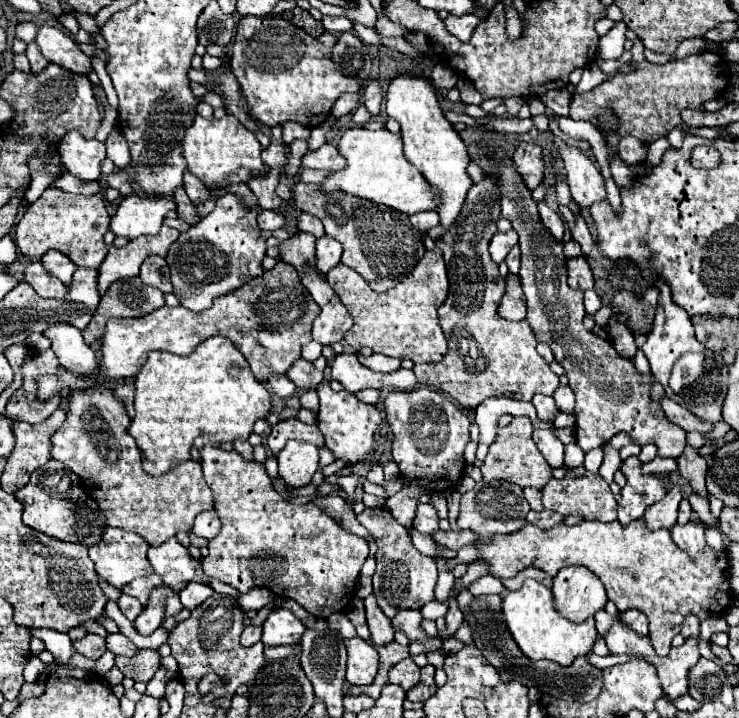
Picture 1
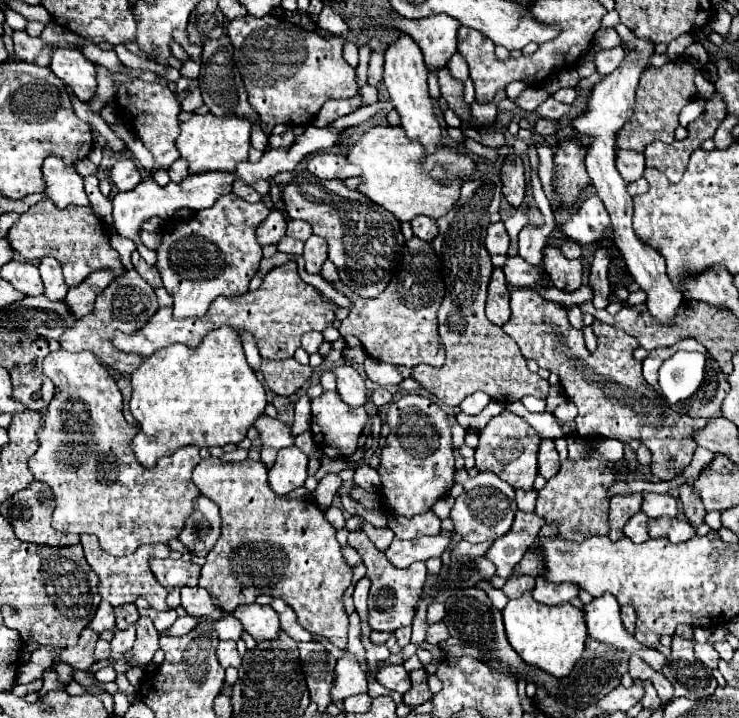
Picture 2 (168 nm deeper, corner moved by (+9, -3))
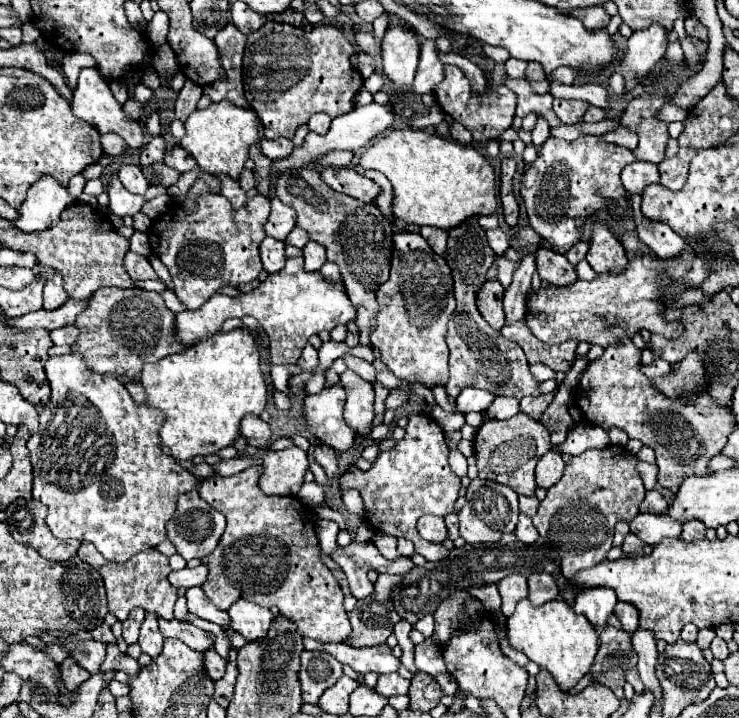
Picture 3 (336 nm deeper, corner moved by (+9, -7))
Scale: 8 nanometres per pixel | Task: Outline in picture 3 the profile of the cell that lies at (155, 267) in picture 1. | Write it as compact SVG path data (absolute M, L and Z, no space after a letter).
M127 252L125 270L133 280L157 280L157 274L151 268L149 260L145 256L135 254L135 252Z

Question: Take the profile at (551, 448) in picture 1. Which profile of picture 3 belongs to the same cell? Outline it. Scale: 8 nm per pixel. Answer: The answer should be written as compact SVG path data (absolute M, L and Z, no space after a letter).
M549 450L545 456L541 456L537 462L537 470L535 470L537 486L551 488L553 484L557 484L559 478L563 476L563 466L565 462L561 458L561 452L557 450Z

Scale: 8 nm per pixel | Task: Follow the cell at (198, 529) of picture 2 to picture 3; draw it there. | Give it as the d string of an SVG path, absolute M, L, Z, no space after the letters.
M197 490L179 496L177 512L167 522L167 538L175 544L177 552L185 560L193 560L193 558L201 560L209 552L213 552L219 544L219 538L223 536L223 530L225 530L225 516L221 512L217 512L215 508L211 508L205 500L201 500Z

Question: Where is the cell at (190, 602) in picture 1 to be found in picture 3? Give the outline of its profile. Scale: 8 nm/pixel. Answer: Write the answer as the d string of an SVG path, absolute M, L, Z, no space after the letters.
M189 588L187 594L187 608L191 614L203 618L203 620L209 620L209 622L215 622L215 624L221 624L223 628L229 626L229 614L215 608L213 602L205 596L205 592L201 588Z

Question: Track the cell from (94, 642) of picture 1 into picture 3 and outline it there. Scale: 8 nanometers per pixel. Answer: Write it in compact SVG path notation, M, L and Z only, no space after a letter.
M67 658L63 664L61 664L61 676L63 676L63 682L67 686L69 692L73 692L81 682L85 682L91 674L85 672L85 668L81 668L73 658Z

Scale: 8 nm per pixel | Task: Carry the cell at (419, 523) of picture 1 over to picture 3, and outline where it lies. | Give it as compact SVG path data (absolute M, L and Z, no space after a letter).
M423 516L419 522L417 522L417 530L419 534L429 540L429 542L443 542L447 538L447 528L445 528L445 522L443 518L439 516Z

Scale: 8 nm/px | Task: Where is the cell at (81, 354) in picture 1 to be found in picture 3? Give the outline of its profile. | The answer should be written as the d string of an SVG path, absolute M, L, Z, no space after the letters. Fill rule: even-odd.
M67 354L67 356L51 356L45 362L45 374L51 386L51 398L49 404L43 406L43 412L39 414L39 432L33 434L27 442L29 454L31 454L31 464L33 464L33 498L41 500L43 504L47 504L49 512L49 528L53 532L55 538L59 540L69 540L69 538L77 538L77 540L87 540L93 542L95 548L109 558L111 562L127 562L133 554L145 550L145 548L155 548L157 544L161 544L163 540L167 540L167 532L165 532L165 524L171 520L173 512L177 512L177 496L185 494L193 488L197 488L197 476L191 474L189 470L185 470L183 466L179 466L179 462L171 456L165 456L159 448L159 426L163 422L161 412L155 412L153 408L145 408L145 404L135 404L129 396L129 392L125 390L125 386L115 378L115 376L107 376L107 374L97 374L91 368L87 368L85 360L81 360L79 354ZM75 398L83 398L83 402L89 404L71 404Z

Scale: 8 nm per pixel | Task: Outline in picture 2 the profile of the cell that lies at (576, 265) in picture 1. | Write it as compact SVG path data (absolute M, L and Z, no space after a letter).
M557 246L543 250L543 270L559 290L575 292L581 288L581 262L567 260Z

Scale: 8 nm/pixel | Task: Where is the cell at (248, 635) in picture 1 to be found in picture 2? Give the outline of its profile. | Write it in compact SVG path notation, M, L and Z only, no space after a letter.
M231 640L219 642L219 646L217 646L217 660L221 662L223 668L229 668L229 666L237 668L241 664L241 656L237 652L235 642L231 642Z

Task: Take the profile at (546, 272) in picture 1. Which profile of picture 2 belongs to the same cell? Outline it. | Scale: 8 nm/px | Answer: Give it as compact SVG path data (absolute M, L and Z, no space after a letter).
M517 290L511 294L511 318L501 328L517 342L527 360L535 360L549 372L559 374L565 396L579 408L575 422L581 438L597 434L621 442L639 440L653 454L651 474L659 480L673 480L689 466L697 448L693 434L705 428L707 418L695 420L677 414L667 406L665 398L643 380L641 362L633 358L633 350L639 348L633 336L599 320L593 326L597 350L589 352L583 342L583 332L569 324L565 306L547 302L533 290Z

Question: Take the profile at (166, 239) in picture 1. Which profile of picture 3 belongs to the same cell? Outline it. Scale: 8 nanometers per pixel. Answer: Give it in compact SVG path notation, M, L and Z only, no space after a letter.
M69 298L63 306L59 306L57 310L37 310L37 312L29 312L21 318L7 318L7 324L15 330L35 330L35 328L43 328L43 330L55 330L55 328L63 328L67 324L73 324L77 320L77 316L85 310L85 304L89 304L89 300L73 300Z

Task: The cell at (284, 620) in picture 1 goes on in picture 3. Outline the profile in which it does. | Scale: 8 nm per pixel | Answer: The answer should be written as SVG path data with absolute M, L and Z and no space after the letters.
M237 600L227 612L231 616L231 628L245 636L249 642L265 638L275 618L269 608L261 608L259 604L245 600Z

